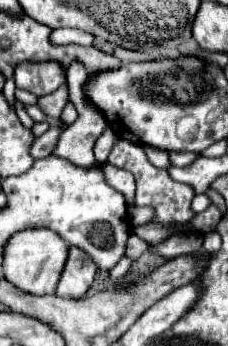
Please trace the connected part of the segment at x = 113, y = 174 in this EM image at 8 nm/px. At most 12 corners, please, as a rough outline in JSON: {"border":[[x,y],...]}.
{"border":[[104,165],[106,181],[134,203],[134,177]]}

